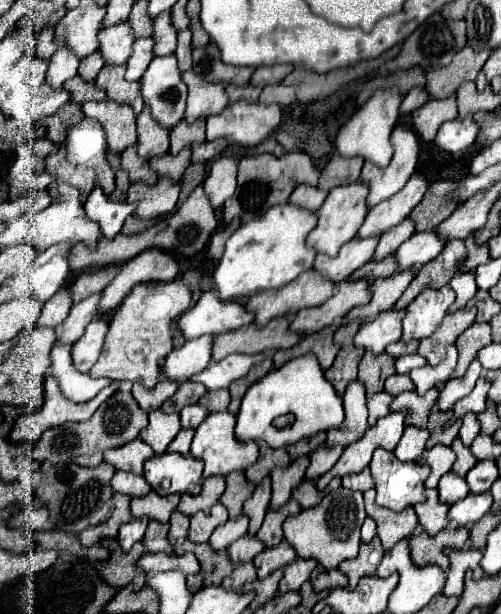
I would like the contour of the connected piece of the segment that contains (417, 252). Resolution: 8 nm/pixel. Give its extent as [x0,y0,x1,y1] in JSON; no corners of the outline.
[395,229,445,271]

